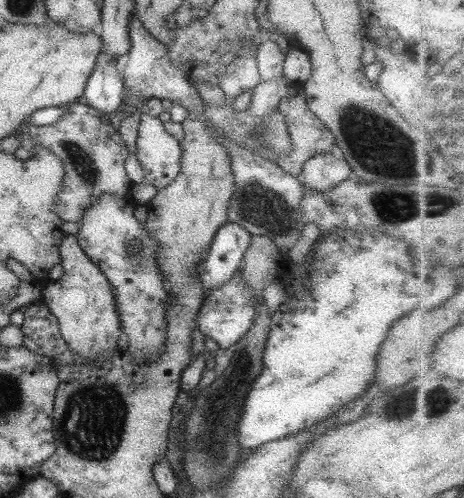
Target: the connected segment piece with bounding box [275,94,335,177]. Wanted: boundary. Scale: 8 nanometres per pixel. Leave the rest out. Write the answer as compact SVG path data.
M305 94L297 96L283 96L279 100L276 110L283 115L288 136L290 138L290 151L280 158L275 158L275 164L287 174L299 177L301 165L308 158L313 158L317 154L330 152L331 146L335 143L334 136L326 129L326 126L307 108Z

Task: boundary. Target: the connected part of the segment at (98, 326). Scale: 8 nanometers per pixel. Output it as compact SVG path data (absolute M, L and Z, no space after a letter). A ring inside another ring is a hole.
M64 233L60 241L60 265L63 272L56 281L44 283L42 301L58 322L58 331L76 357L93 363L107 360L122 339L114 294L109 282L79 248L75 235Z

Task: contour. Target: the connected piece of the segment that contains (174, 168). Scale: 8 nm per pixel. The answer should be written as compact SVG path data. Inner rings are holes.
M155 97L149 98L145 105L131 108L123 104L121 109L125 112L135 111L139 115L138 131L136 136L136 156L143 169L145 183L152 184L157 190L167 186L177 175L179 170L180 146L172 135L169 135L159 119L159 114L163 111L165 104Z

